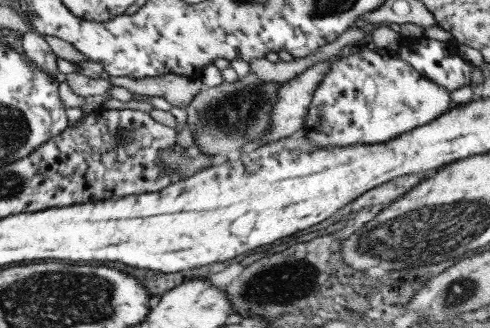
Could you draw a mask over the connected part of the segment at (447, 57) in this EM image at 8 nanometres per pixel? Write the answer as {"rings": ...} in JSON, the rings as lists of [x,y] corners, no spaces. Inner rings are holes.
{"rings":[[[422,34],[418,37],[413,38],[412,36],[402,36],[399,39],[399,46],[397,48],[394,48],[390,51],[385,50],[376,50],[381,52],[389,52],[389,56],[391,57],[397,57],[397,59],[401,59],[407,64],[411,65],[419,73],[419,75],[437,83],[441,87],[445,87],[447,91],[451,92],[452,90],[455,90],[456,88],[461,88],[461,86],[465,84],[469,84],[471,71],[473,70],[474,66],[469,64],[467,61],[464,61],[463,59],[459,58],[455,54],[456,48],[455,45],[451,42],[443,42],[438,40],[433,40],[431,37],[423,36]]]}

